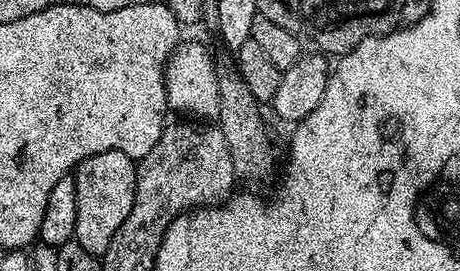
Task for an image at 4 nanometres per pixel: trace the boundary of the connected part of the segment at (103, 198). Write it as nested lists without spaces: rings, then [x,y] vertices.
[[[119,150],[100,152],[85,158],[73,171],[72,177],[76,188],[76,232],[73,241],[78,242],[84,252],[104,255],[108,252],[108,244],[112,244],[112,236],[116,236],[128,212],[132,212],[138,179],[135,159]]]

